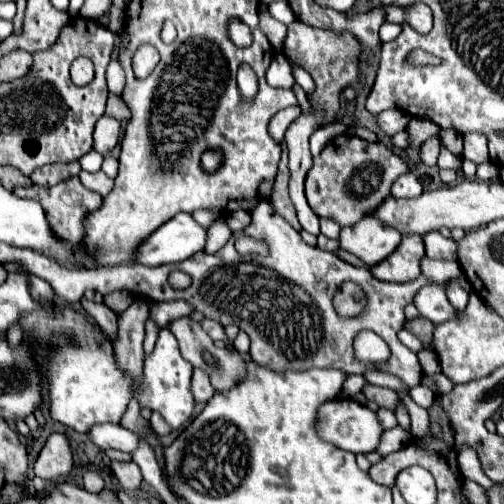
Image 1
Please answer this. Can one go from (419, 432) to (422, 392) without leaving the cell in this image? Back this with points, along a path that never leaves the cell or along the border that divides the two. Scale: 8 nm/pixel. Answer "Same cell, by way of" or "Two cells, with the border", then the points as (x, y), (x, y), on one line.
Two cells, with the border (409, 394), (410, 398), (412, 398), (412, 400), (414, 400), (414, 402), (418, 404), (418, 406), (427, 409)

